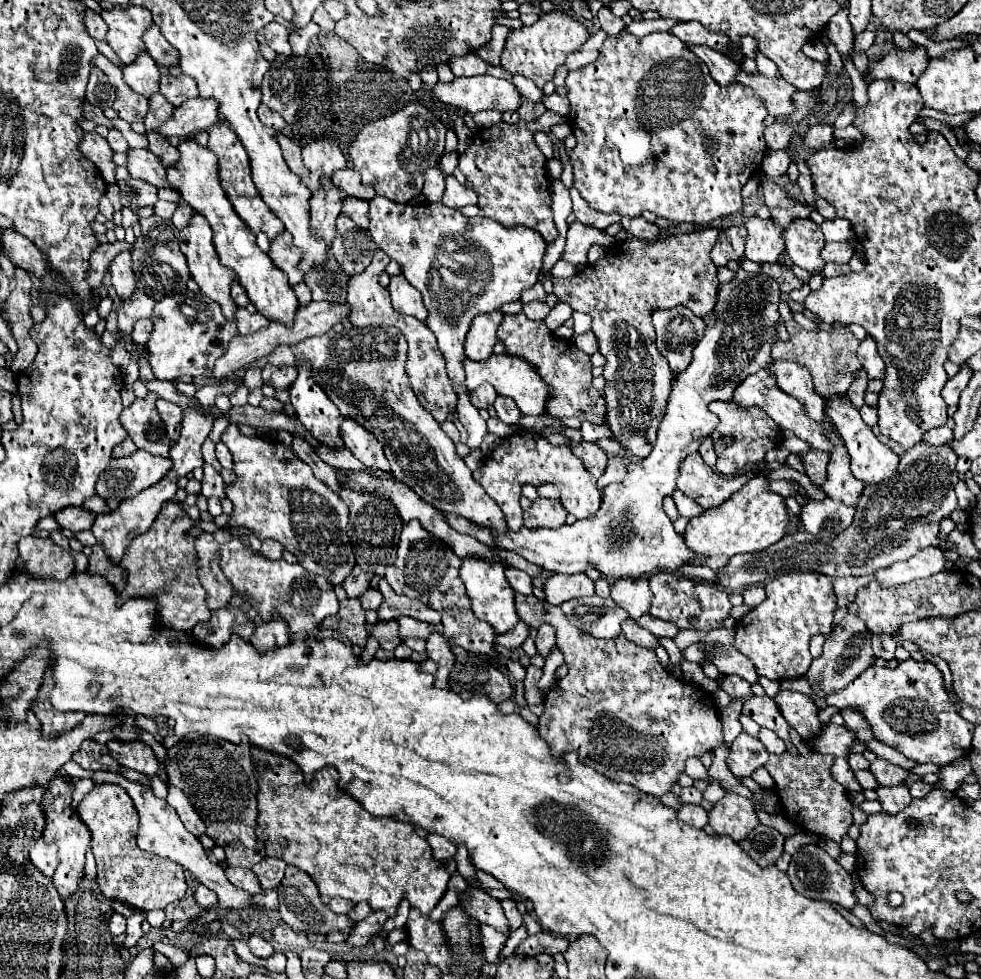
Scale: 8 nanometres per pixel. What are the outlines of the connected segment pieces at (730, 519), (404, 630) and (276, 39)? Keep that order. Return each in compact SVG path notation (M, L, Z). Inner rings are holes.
M759 475L749 479L743 485L743 489L733 493L717 509L709 509L699 517L689 519L683 539L689 545L689 549L693 549L697 555L709 557L705 559L707 567L721 571L727 567L733 555L759 553L769 545L777 543L787 533L787 527L789 527L789 515L787 515L785 499L769 489L765 475ZM713 559L719 559L719 561L713 561Z
M397 617L401 629L401 637L407 639L407 637L419 637L419 639L427 639L433 631L439 631L441 633L441 625L433 625L433 623L427 623L427 621L421 621L421 619L415 619L415 617Z
M269 23L265 25L265 29L261 29L261 33L257 33L257 41L259 43L265 43L269 45L275 53L281 53L281 55L291 55L291 45L289 45L289 29L279 25L279 23Z

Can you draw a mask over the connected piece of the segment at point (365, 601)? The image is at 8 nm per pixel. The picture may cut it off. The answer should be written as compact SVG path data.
M369 589L359 601L361 601L361 605L363 605L365 611L377 611L377 607L379 607L381 601L383 601L383 595L381 595L377 589Z

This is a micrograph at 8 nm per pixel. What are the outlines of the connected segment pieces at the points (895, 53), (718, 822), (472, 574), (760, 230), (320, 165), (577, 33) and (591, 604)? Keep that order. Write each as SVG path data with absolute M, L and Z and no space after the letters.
M923 47L905 51L905 49L893 49L885 57L877 59L869 73L865 75L865 81L877 81L877 79L891 79L901 83L917 83L917 77L927 69L929 57Z
M729 791L709 811L709 825L717 835L727 835L733 841L741 843L751 833L751 829L759 825L759 819L749 799Z
M473 557L463 559L463 567L461 567L461 579L467 587L467 595L471 599L471 611L479 621L489 623L497 635L507 633L509 629L513 629L519 623L519 617L515 613L515 603L513 603L513 589L509 587L505 573L503 573L503 565L491 565L487 561L477 561Z
M749 217L745 227L749 231L745 257L759 265L777 263L779 255L785 251L783 229L779 225L773 225L773 221L763 221L759 217Z
M331 139L311 141L303 149L303 163L309 169L307 177L301 177L301 183L313 193L321 189L321 177L329 177L335 169L345 169L347 159L339 145Z
M563 11L543 13L541 19L531 27L511 31L505 49L501 53L501 67L507 69L511 75L523 75L531 79L539 89L543 89L543 85L553 79L555 69L565 63L567 55L579 51L587 39L589 39L589 31L581 21L571 19Z
M599 595L567 601L561 605L561 609L583 633L599 639L617 639L621 633L621 623L629 619L629 613L615 605L611 597L603 599Z

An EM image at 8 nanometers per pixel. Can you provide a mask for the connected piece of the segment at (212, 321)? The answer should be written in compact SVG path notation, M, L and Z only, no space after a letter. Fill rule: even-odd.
M191 293L185 303L179 299L183 297L163 297L155 303L151 315L153 331L147 339L147 351L153 375L161 381L177 381L185 375L209 377L209 369L213 369L217 357L225 353L227 343L233 339L233 335L237 335L237 325L229 325L221 309L217 309L217 305L213 305L207 297Z

